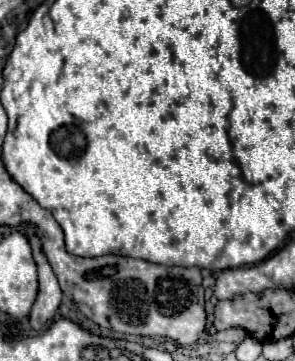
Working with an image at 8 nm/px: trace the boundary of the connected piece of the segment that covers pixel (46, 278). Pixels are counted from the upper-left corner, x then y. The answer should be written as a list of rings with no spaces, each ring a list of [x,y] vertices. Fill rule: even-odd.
[[[26,222],[24,228],[26,228],[26,236],[30,240],[30,246],[32,246],[34,260],[38,264],[38,298],[30,312],[30,324],[34,330],[42,330],[46,326],[46,322],[58,310],[60,300],[62,300],[62,290],[58,286],[58,280],[56,280],[56,274],[54,274],[50,262],[46,262],[46,256],[42,254],[42,242],[36,234],[36,226]]]

